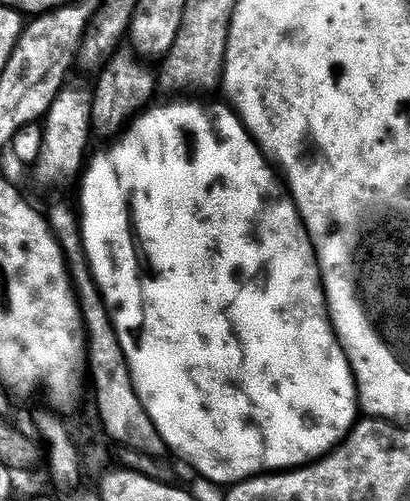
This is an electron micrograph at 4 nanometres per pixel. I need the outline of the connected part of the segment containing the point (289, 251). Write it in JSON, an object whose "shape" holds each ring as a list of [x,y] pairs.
{"shape":[[[169,102],[173,103],[167,104],[166,107],[150,106],[144,113],[138,115],[129,124],[124,134],[112,145],[109,145],[114,145],[114,147],[99,152],[94,159],[92,156],[91,162],[84,168],[83,178],[80,180],[80,183],[82,182],[81,211],[79,207],[81,243],[85,246],[85,256],[89,258],[89,268],[93,271],[93,280],[101,290],[101,297],[105,301],[105,307],[109,310],[109,316],[113,318],[115,333],[119,337],[119,345],[123,345],[123,353],[127,357],[127,365],[131,369],[131,381],[135,385],[135,393],[139,397],[143,409],[147,409],[147,415],[151,417],[155,429],[159,429],[164,446],[169,451],[173,450],[183,462],[190,463],[203,478],[210,479],[213,483],[236,485],[244,483],[247,479],[256,479],[257,476],[266,473],[284,473],[290,469],[306,466],[322,459],[324,455],[336,449],[348,437],[353,426],[359,422],[359,414],[357,415],[357,383],[359,387],[359,379],[354,375],[353,366],[350,365],[349,358],[345,356],[345,351],[337,339],[333,324],[329,321],[329,305],[325,302],[325,286],[321,283],[321,266],[317,264],[317,254],[313,248],[313,242],[286,184],[279,178],[278,172],[271,166],[270,160],[265,158],[264,153],[257,146],[257,142],[250,137],[249,132],[241,126],[240,122],[232,121],[233,123],[229,123],[225,127],[223,120],[212,119],[197,103]]]}

